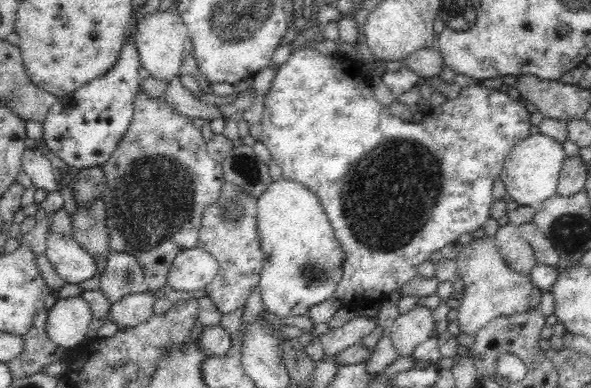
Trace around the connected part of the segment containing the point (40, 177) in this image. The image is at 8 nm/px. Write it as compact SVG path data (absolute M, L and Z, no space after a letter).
M26 148L22 157L22 170L31 176L32 184L36 188L43 188L47 191L57 191L55 172L51 162L45 158L41 148Z

